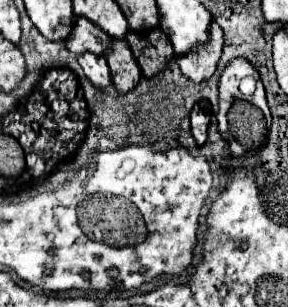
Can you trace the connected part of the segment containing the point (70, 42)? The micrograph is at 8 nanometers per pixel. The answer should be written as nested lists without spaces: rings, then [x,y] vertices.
[[[82,17],[76,19],[74,31],[66,39],[66,47],[74,55],[82,55],[82,53],[106,55],[110,51],[110,45],[112,45],[110,35],[106,35],[100,27],[96,27],[94,23],[90,23],[88,19],[82,19]]]

